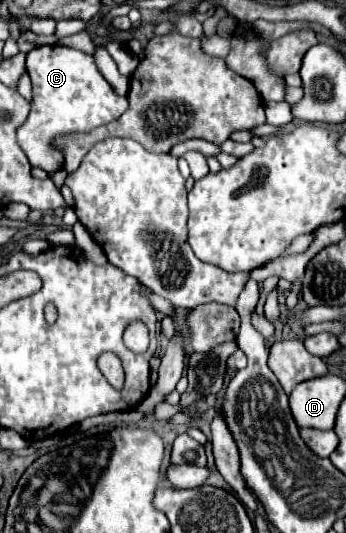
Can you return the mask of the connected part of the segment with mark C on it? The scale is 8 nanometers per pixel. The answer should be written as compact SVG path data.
M61 44L33 48L27 54L27 74L31 76L31 82L33 82L33 104L31 104L31 112L29 112L27 120L17 128L17 142L19 142L21 150L25 152L25 156L29 158L31 166L39 166L49 174L53 174L61 166L61 150L51 146L51 142L55 138L67 136L73 132L87 134L87 132L95 130L97 126L105 126L105 124L117 120L127 110L127 98L117 96L111 90L111 86L107 84L107 80L101 76L93 56L89 56L77 48L69 48L69 46L61 46Z

